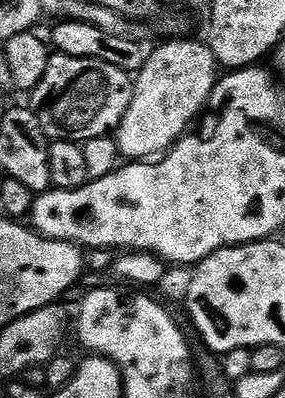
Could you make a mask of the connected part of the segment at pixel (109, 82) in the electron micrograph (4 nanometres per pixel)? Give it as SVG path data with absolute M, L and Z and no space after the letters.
M54 53L47 64L47 76L43 76L43 80L34 88L33 91L31 91L31 98L33 98L33 102L31 101L31 109L36 112L37 119L43 128L46 138L50 140L64 140L67 142L80 142L84 144L87 140L98 138L104 134L112 135L117 127L121 125L123 116L127 112L127 108L133 99L133 84L134 79L126 74L124 70L118 68L115 64L103 64L103 60L79 60L75 56Z

